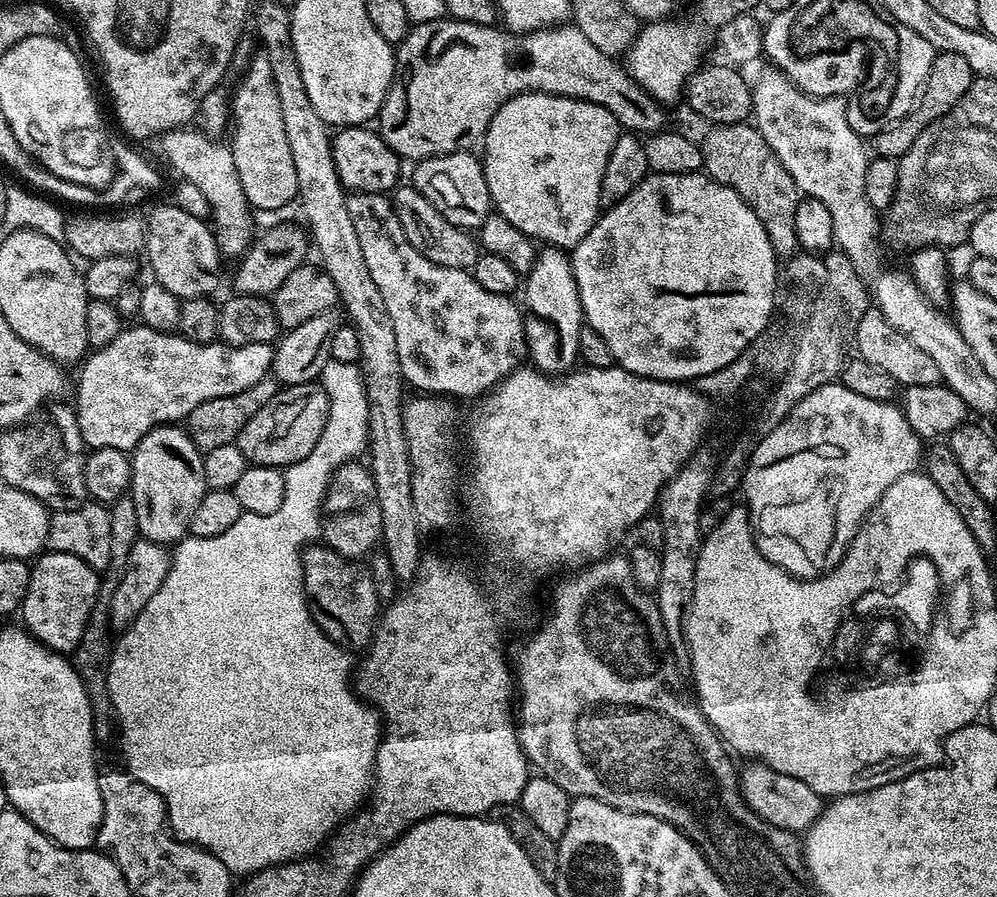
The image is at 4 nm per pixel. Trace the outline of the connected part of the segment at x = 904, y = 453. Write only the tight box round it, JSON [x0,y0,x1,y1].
[742,382,921,580]

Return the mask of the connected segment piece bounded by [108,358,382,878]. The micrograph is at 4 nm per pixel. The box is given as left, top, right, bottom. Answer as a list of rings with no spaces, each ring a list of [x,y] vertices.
[[[330,358],[326,362],[326,366],[322,366],[318,383],[321,388],[326,390],[328,401],[330,402],[328,421],[326,422],[326,426],[322,426],[322,438],[318,438],[318,446],[314,446],[314,450],[310,450],[310,454],[306,454],[306,458],[302,458],[302,462],[294,462],[289,468],[283,469],[284,477],[286,478],[286,494],[282,497],[282,506],[278,506],[278,510],[274,510],[274,514],[266,514],[265,516],[241,512],[238,522],[234,522],[234,526],[230,526],[230,530],[226,530],[226,534],[218,534],[218,538],[198,538],[197,536],[189,534],[183,540],[179,541],[171,553],[172,565],[166,574],[166,582],[162,582],[162,586],[158,586],[158,594],[154,594],[154,598],[150,598],[150,602],[146,602],[142,614],[138,614],[138,618],[134,618],[131,626],[123,629],[119,633],[118,639],[115,641],[112,649],[112,661],[108,667],[108,697],[112,703],[112,711],[115,719],[118,721],[118,740],[120,736],[121,742],[124,743],[124,756],[128,759],[128,764],[126,764],[127,771],[131,772],[135,780],[142,782],[146,786],[150,786],[150,790],[154,790],[164,799],[164,805],[168,811],[168,827],[177,840],[183,840],[185,844],[191,844],[197,848],[205,848],[207,852],[214,854],[214,858],[218,858],[218,862],[222,862],[222,866],[226,866],[226,870],[231,872],[233,877],[236,878],[247,878],[253,872],[261,872],[267,868],[275,868],[278,864],[290,864],[293,860],[302,860],[319,853],[316,851],[319,848],[321,851],[327,845],[337,829],[363,805],[360,803],[363,800],[365,803],[369,799],[370,789],[374,783],[376,751],[380,745],[382,735],[382,717],[380,713],[371,704],[361,700],[356,694],[354,687],[354,660],[352,664],[353,653],[349,649],[341,648],[340,645],[335,644],[316,625],[316,619],[312,616],[310,601],[304,591],[304,561],[302,559],[302,553],[306,546],[311,545],[321,535],[322,509],[324,507],[324,495],[328,493],[328,484],[332,481],[332,476],[338,468],[349,463],[350,458],[359,457],[356,455],[363,448],[365,451],[369,447],[368,387],[364,385],[364,373],[360,371],[359,363],[347,364],[346,362],[338,362]]]

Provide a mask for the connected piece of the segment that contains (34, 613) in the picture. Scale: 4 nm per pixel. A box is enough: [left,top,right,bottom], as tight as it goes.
[18,550,101,654]

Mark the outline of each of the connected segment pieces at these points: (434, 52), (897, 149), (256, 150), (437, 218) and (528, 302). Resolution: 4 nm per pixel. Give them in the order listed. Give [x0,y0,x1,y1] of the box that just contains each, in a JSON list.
[[378,18,665,161],[871,51,974,161],[230,54,298,212],[390,186,482,270],[522,247,585,374]]

